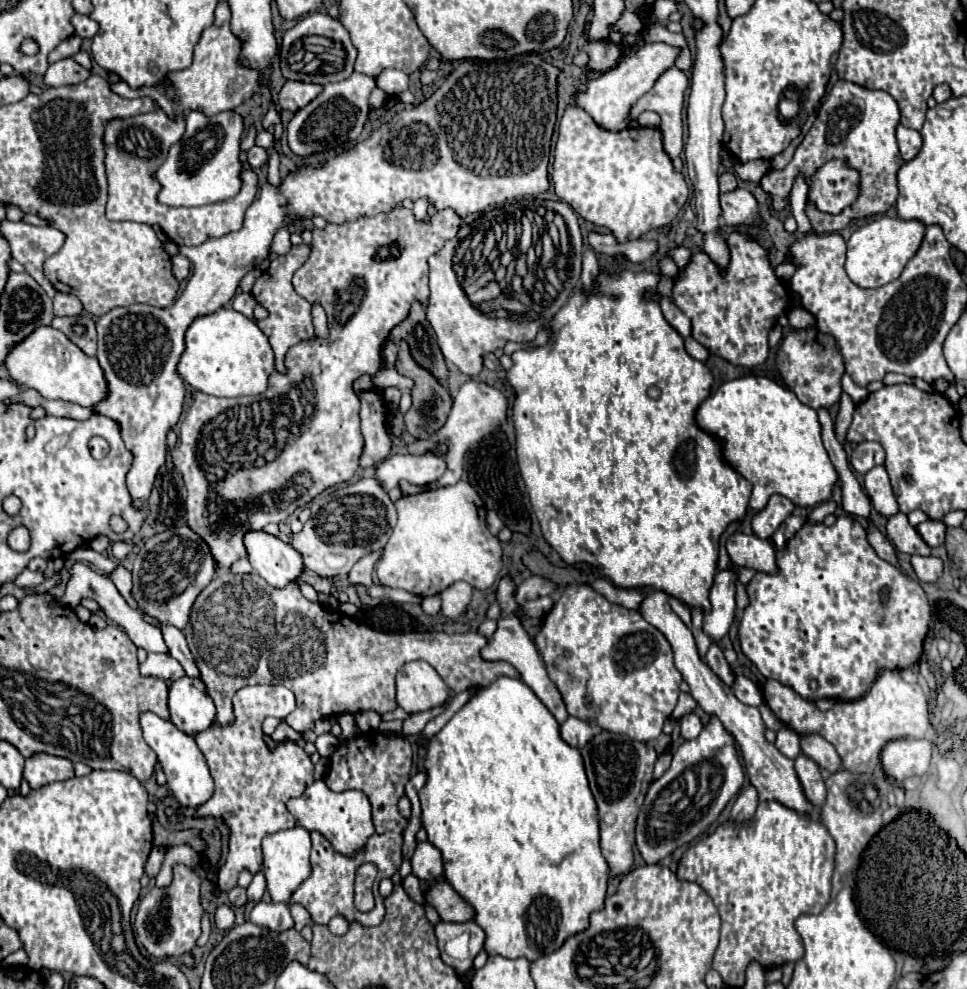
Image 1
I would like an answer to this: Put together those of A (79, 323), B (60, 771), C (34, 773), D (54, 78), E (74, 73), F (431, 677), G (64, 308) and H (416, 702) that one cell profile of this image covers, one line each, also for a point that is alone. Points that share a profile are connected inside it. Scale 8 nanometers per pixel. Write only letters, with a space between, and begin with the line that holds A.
A
B C
D E
F H
G

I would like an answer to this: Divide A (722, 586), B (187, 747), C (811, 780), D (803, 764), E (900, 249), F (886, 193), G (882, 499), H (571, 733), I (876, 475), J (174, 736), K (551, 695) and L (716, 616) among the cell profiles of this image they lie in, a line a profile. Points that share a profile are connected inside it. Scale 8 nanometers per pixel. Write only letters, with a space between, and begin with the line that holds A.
A L
B J
C D
E
F
G I
H
K

